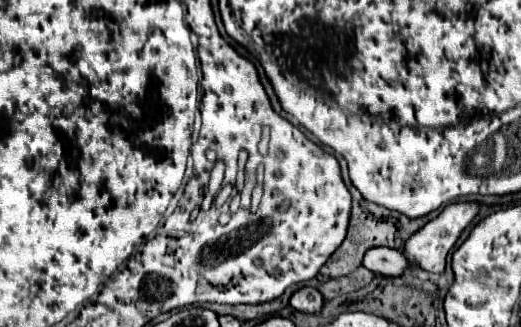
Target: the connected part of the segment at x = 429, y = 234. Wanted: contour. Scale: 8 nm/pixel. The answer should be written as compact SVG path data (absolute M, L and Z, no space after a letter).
M458 202L458 204L450 204L446 206L440 216L436 220L430 220L424 228L420 228L414 236L408 238L406 242L406 254L426 272L436 272L442 274L446 270L446 258L448 252L452 250L452 246L456 244L458 236L462 234L462 230L474 220L474 216L480 212L480 204L476 202Z

